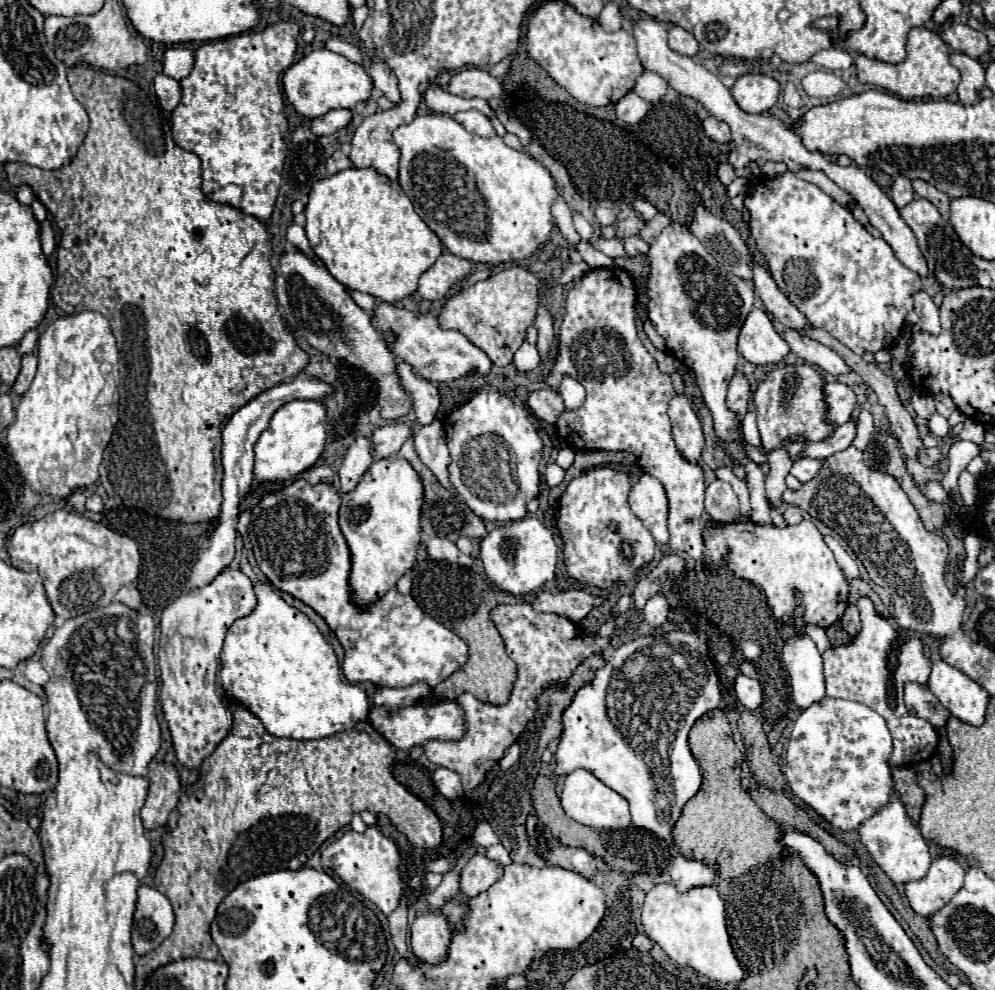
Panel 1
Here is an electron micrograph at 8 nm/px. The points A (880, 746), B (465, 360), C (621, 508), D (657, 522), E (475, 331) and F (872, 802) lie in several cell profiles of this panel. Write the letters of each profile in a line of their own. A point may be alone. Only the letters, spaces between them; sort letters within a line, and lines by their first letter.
A F
B
C
D
E

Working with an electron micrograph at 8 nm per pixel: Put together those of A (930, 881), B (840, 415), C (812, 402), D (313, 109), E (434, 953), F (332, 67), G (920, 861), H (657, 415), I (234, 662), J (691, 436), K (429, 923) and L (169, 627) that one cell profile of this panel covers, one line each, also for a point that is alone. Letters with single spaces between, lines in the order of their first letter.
A
B
C
D F
E K
G
H
I
J
L

